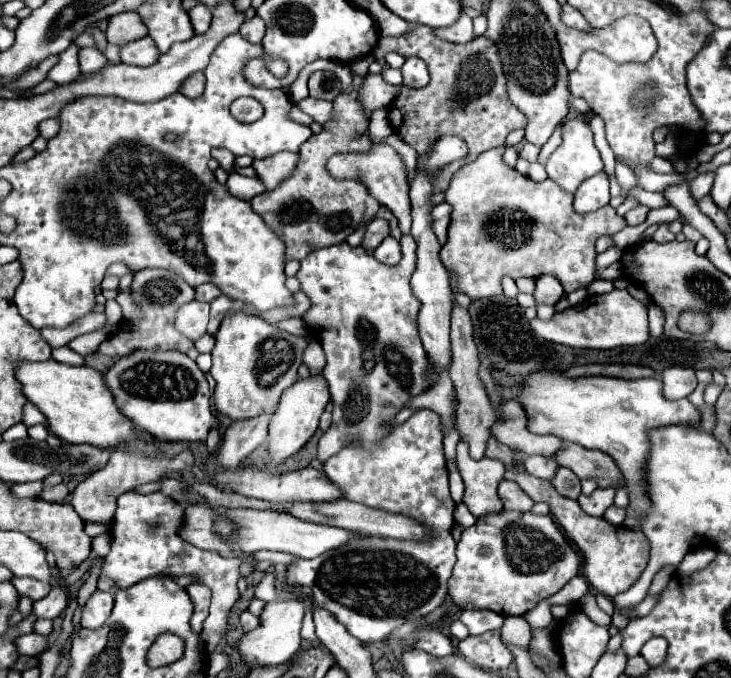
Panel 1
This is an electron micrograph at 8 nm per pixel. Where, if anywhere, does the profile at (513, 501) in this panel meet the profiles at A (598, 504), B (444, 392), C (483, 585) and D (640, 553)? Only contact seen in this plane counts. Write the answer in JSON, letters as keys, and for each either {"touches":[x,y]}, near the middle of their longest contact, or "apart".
{"A":"apart","B":"apart","C":{"touches":[517,510]},"D":{"touches":[521,488]}}

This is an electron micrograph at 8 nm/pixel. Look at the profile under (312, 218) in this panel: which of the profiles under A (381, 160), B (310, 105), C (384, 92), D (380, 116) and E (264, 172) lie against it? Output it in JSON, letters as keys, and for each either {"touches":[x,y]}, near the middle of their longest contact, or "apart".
{"A":{"touches":[353,177]},"B":{"touches":[333,114]},"C":{"touches":[359,95]},"D":{"touches":[368,130]},"E":{"touches":[287,177]}}

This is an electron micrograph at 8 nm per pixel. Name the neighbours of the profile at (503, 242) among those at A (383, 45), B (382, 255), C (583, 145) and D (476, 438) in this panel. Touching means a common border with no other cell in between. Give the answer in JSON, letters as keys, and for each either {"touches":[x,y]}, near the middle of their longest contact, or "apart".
{"A":{"touches":[470,162]},"B":"apart","C":{"touches":[560,185]},"D":{"touches":[455,279]}}

